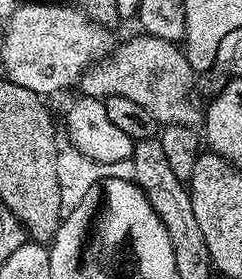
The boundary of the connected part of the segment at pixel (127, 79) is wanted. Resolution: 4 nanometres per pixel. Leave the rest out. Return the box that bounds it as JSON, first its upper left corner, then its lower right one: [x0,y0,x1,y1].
[79,35,206,127]

